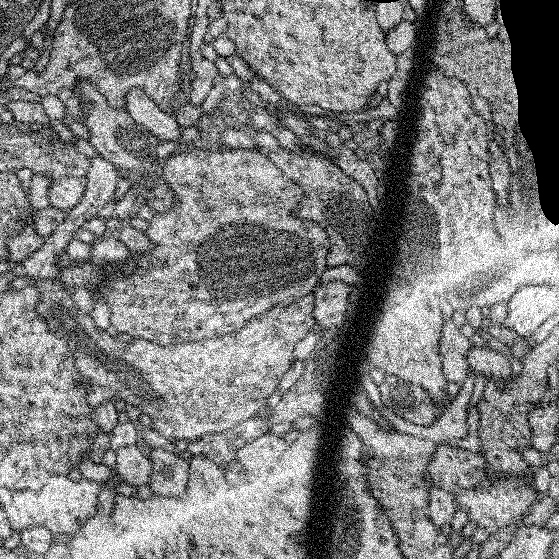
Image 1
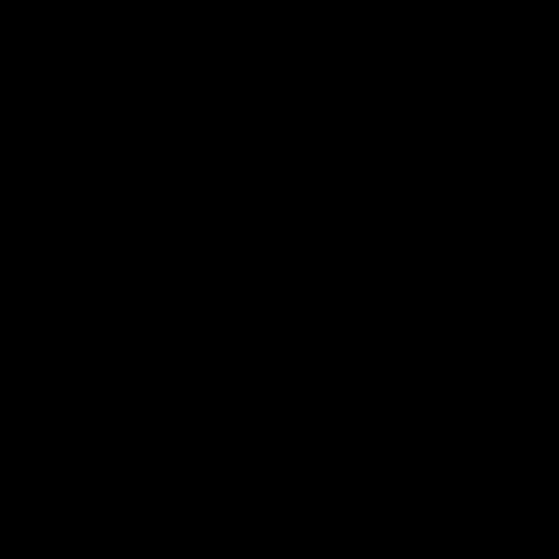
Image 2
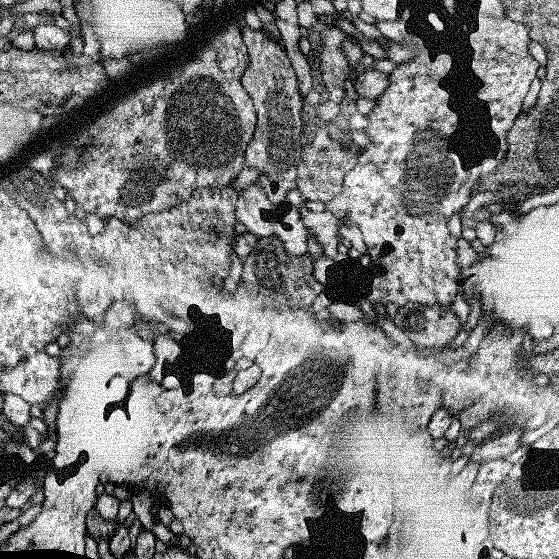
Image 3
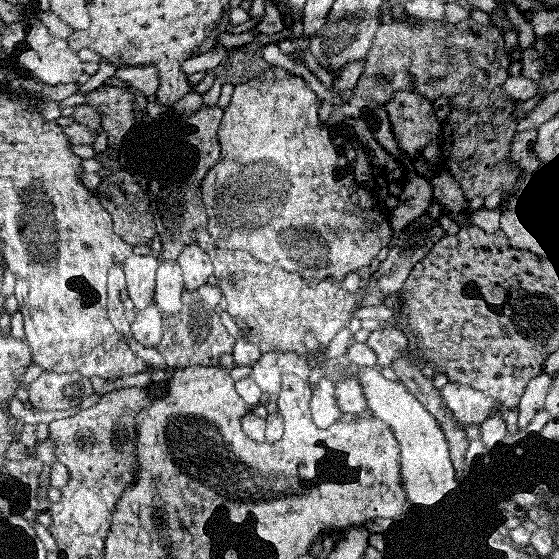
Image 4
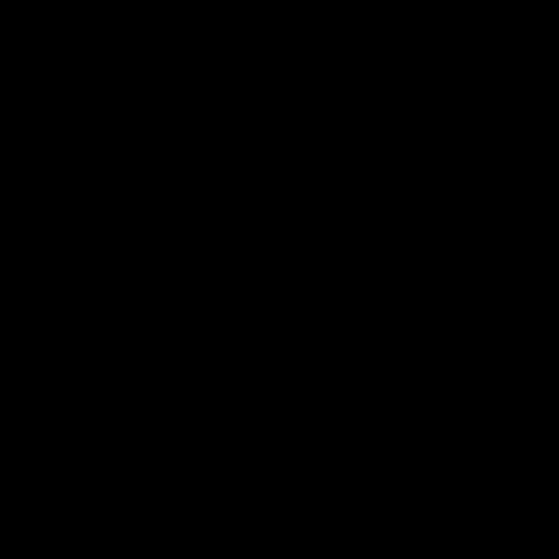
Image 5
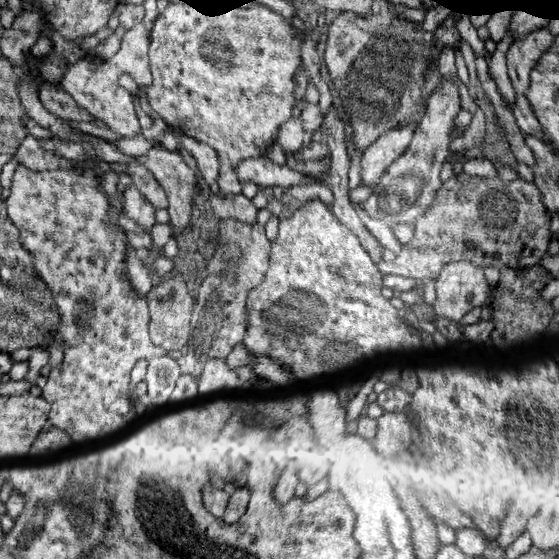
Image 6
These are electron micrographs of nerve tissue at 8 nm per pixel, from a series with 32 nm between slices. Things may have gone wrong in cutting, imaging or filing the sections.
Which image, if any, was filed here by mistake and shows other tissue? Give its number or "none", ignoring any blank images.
none

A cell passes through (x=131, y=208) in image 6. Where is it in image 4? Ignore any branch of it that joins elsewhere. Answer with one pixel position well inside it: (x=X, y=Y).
(x=80, y=135)

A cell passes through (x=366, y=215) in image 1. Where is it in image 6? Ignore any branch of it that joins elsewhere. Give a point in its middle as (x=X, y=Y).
(x=216, y=321)

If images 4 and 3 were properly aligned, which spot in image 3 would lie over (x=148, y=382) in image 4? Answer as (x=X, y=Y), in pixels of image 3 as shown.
(x=336, y=318)

